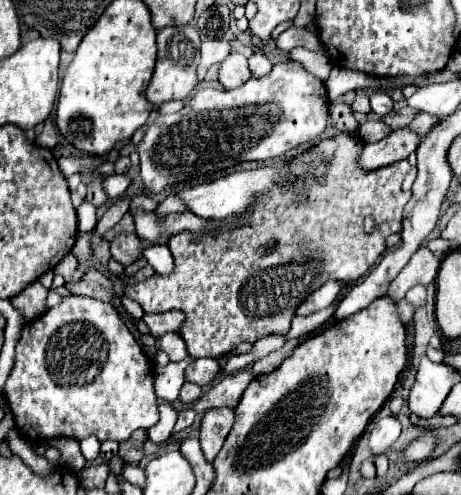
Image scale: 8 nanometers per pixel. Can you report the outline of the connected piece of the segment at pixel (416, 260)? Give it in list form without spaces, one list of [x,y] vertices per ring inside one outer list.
[[[422,246],[414,258],[408,262],[408,266],[392,280],[392,284],[388,286],[386,296],[392,302],[398,302],[404,298],[406,290],[416,286],[416,284],[430,284],[436,278],[436,272],[440,268],[440,256],[436,256],[432,250],[428,250],[426,246]]]

